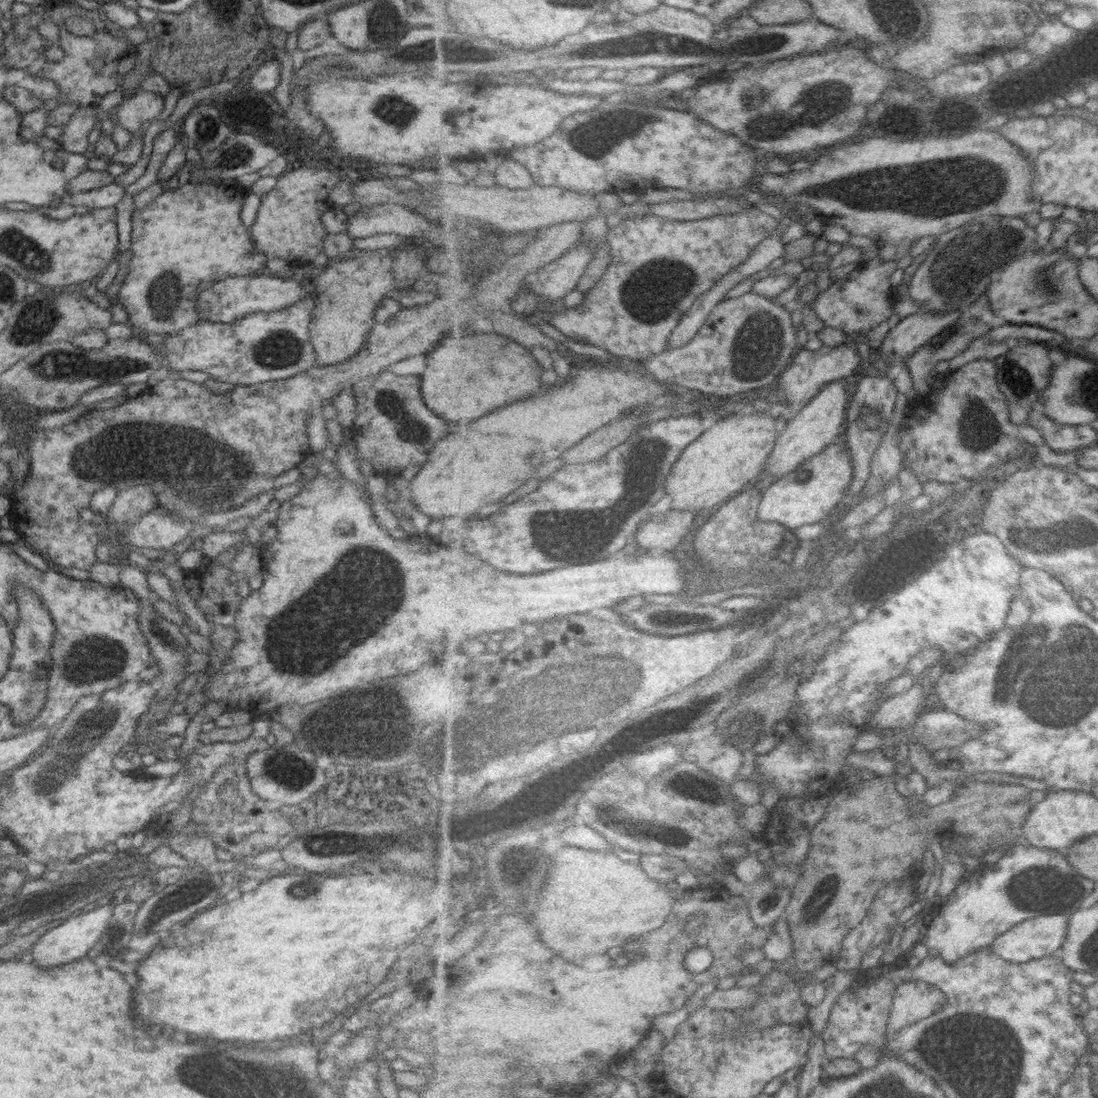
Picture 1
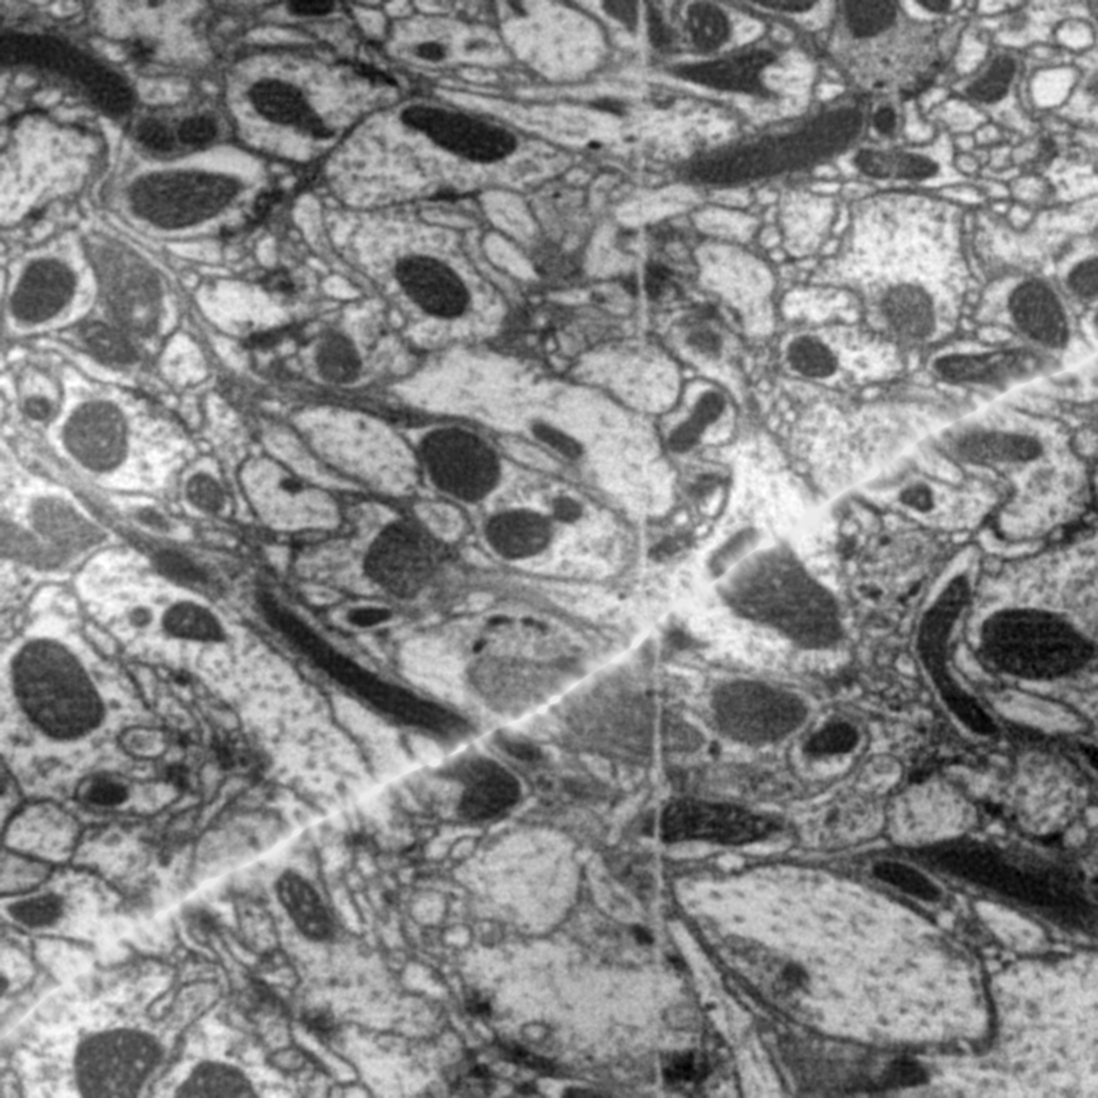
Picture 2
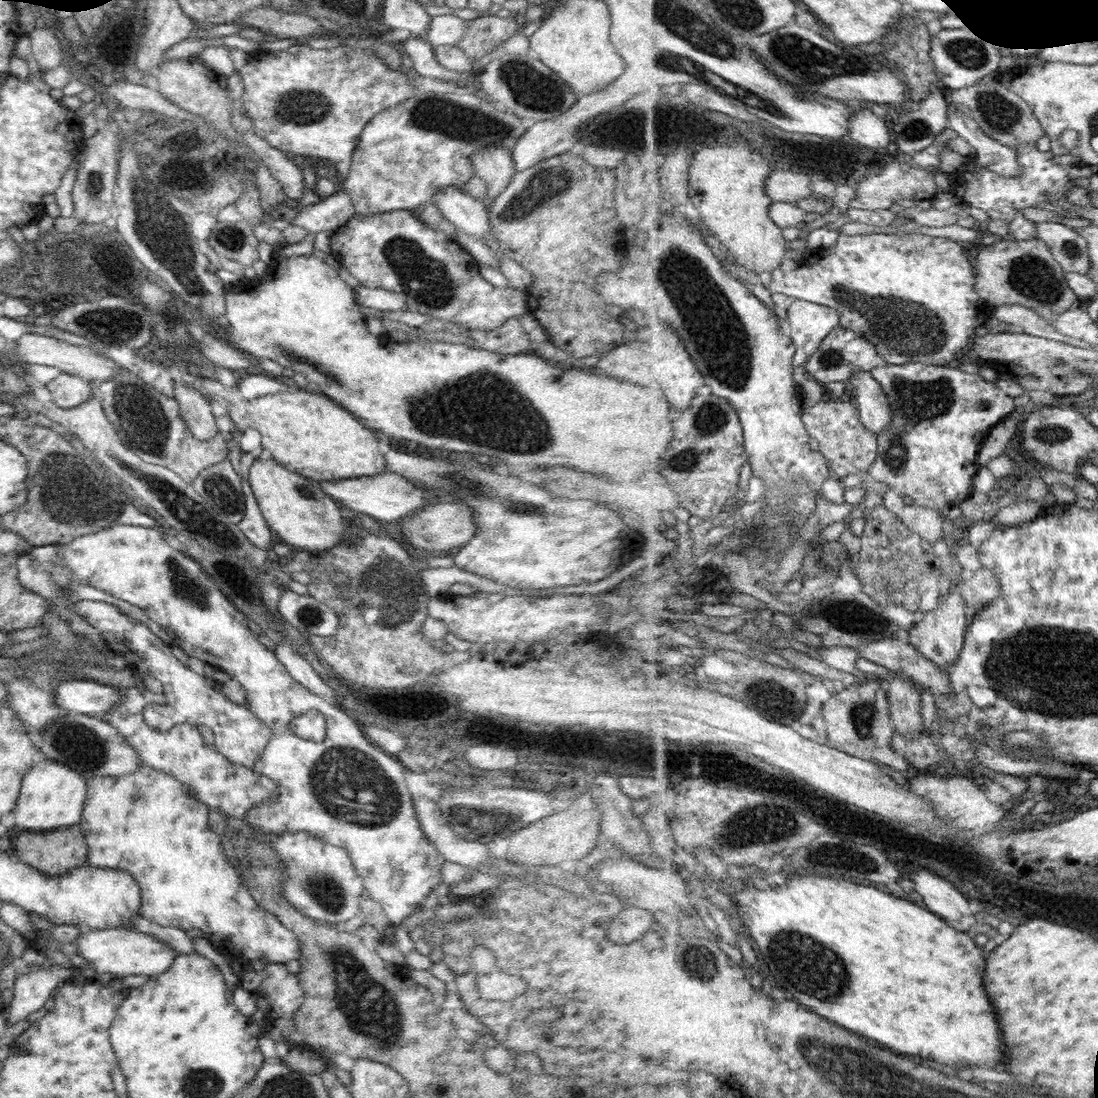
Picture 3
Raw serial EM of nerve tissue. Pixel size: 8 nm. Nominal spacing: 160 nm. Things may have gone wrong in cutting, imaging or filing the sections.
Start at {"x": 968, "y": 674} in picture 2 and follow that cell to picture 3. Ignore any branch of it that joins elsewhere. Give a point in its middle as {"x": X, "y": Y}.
{"x": 941, "y": 639}

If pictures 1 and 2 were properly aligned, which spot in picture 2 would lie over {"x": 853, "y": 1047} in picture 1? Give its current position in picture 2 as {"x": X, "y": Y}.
{"x": 258, "y": 1044}

